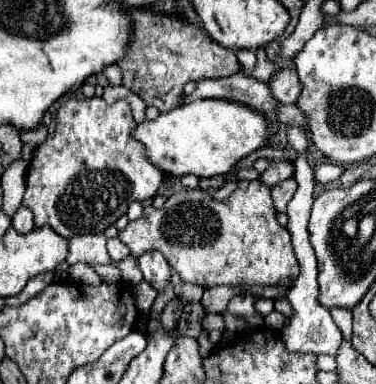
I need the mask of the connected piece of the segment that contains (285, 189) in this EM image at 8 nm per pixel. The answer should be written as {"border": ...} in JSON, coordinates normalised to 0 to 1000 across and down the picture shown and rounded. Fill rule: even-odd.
{"border":[[[782,464],[755,469],[755,479],[734,479],[734,490],[723,490],[723,521],[729,521],[729,542],[739,552],[761,552],[761,536],[777,521],[787,490],[793,490],[793,479]]]}

